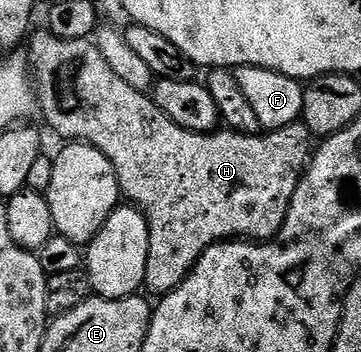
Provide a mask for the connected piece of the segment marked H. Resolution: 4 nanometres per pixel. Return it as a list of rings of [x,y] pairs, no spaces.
[[[47,30],[35,32],[26,44],[26,60],[34,81],[38,112],[61,136],[61,141],[89,144],[110,158],[110,166],[114,166],[114,174],[120,183],[121,197],[138,209],[148,223],[150,250],[144,279],[147,291],[155,294],[174,291],[187,278],[198,257],[212,244],[237,238],[268,242],[276,236],[314,151],[314,137],[303,122],[273,132],[264,130],[258,136],[231,130],[182,130],[182,126],[170,122],[170,118],[158,110],[148,92],[139,92],[134,86],[122,82],[122,78],[110,70],[106,58],[102,58],[102,50],[98,50],[91,39],[63,40]]]

